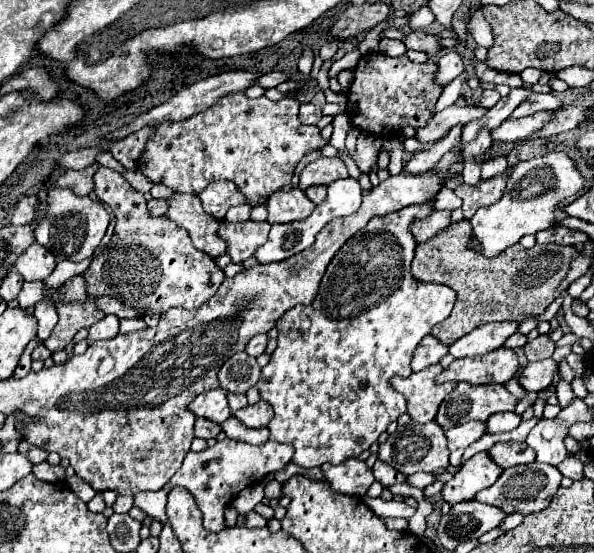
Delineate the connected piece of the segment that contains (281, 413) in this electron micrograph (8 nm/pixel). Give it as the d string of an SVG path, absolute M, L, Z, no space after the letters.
M436 199L428 201L428 203L422 203L422 205L408 205L400 211L394 211L394 213L388 213L384 217L372 217L368 221L368 225L358 231L354 237L350 237L342 247L340 251L334 255L334 259L330 261L322 281L320 281L320 289L318 289L318 295L314 297L314 301L310 305L296 305L292 307L290 311L284 313L284 317L280 317L276 321L276 329L278 329L278 347L276 351L272 353L270 357L270 363L262 369L260 373L260 379L256 383L256 389L260 391L260 397L272 405L274 409L274 419L270 421L270 439L272 441L278 441L278 443L284 443L284 445L292 445L294 447L294 457L292 461L298 465L298 467L304 467L304 469L312 469L312 467L320 467L324 463L332 463L332 465L338 465L346 459L352 459L352 457L358 457L362 451L370 449L372 443L378 441L378 437L388 429L388 425L392 421L396 421L400 415L406 413L406 397L402 397L392 385L390 385L390 379L394 375L402 375L402 377L408 377L412 375L412 355L414 355L414 349L418 347L418 343L432 331L434 325L438 325L442 319L446 319L456 303L456 291L450 289L448 285L438 285L438 283L422 283L418 279L412 277L412 259L414 259L414 251L416 251L416 239L414 235L410 233L410 225L416 221L416 219L426 219L432 211L434 211L434 203Z

